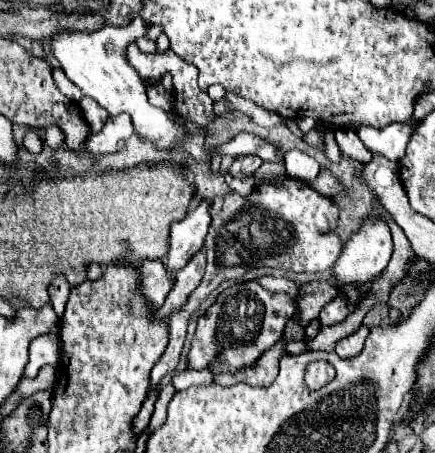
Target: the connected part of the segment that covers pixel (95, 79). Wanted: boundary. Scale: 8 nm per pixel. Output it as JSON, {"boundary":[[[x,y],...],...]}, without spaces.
{"boundary":[[[143,18],[133,20],[133,24],[129,24],[129,28],[101,28],[97,32],[85,34],[85,32],[71,32],[71,34],[57,34],[51,44],[53,54],[59,58],[61,68],[65,70],[67,78],[89,98],[93,98],[95,102],[99,102],[101,108],[105,108],[109,112],[109,116],[119,116],[121,112],[131,116],[135,134],[141,140],[151,140],[157,148],[173,148],[173,146],[183,146],[193,160],[197,162],[207,162],[213,156],[231,156],[237,158],[239,156],[253,155],[260,157],[263,162],[271,158],[271,146],[267,140],[261,140],[259,136],[253,136],[249,132],[241,132],[235,138],[231,138],[229,142],[215,146],[207,152],[207,148],[203,144],[193,142],[193,136],[181,128],[179,124],[175,124],[169,116],[169,112],[155,108],[149,104],[147,98],[147,88],[145,82],[141,80],[141,76],[137,74],[137,70],[127,62],[127,44],[139,38],[145,38],[149,30],[149,22]]]}

